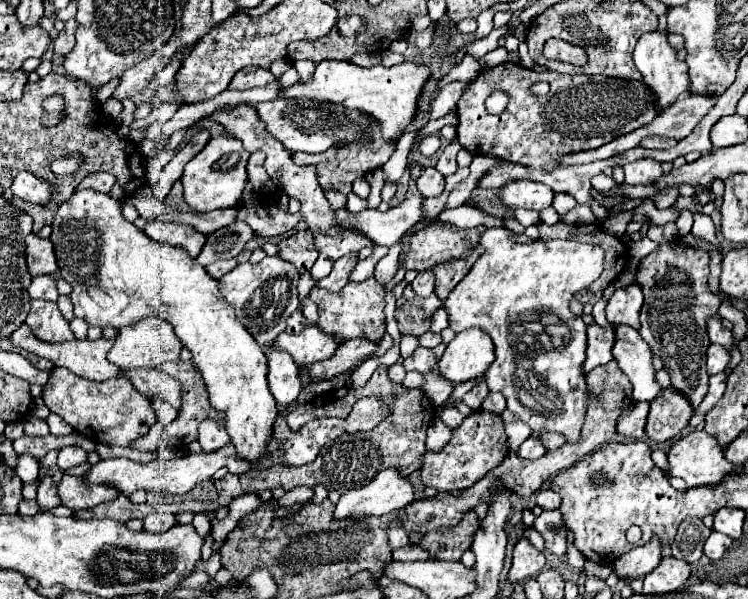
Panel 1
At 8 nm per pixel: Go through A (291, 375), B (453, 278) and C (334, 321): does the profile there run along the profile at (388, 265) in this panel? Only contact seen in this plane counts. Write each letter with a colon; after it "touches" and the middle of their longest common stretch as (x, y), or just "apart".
A: apart
B: apart
C: touches (377, 280)

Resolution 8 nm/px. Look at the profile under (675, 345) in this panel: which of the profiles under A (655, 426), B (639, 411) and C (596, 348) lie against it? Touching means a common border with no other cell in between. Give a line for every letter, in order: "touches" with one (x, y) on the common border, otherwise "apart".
A: touches (684, 395)
B: apart
C: apart

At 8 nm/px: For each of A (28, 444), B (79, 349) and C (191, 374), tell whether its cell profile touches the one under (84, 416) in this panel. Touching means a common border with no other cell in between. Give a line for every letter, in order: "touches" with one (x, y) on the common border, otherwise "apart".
A: touches (86, 437)
B: touches (88, 377)
C: touches (140, 437)

